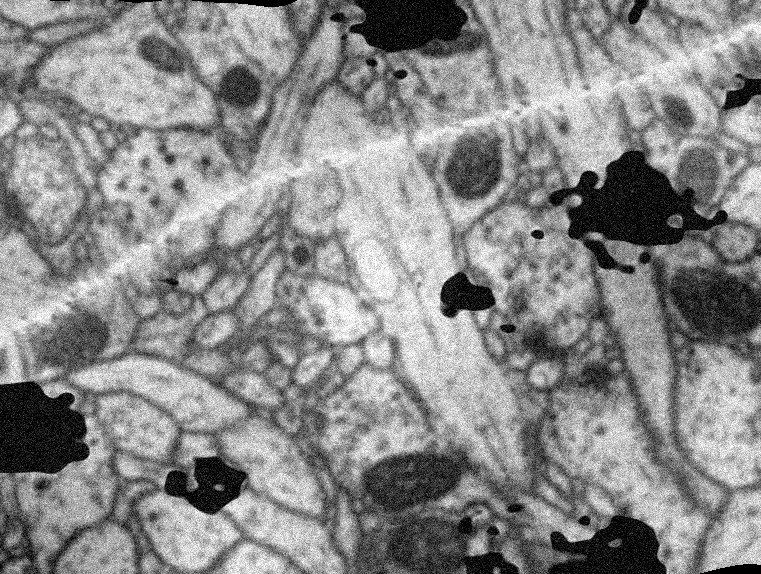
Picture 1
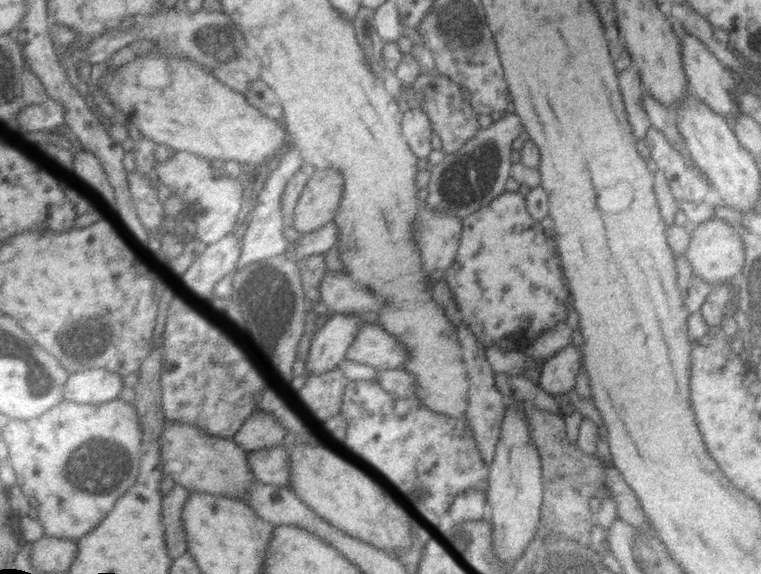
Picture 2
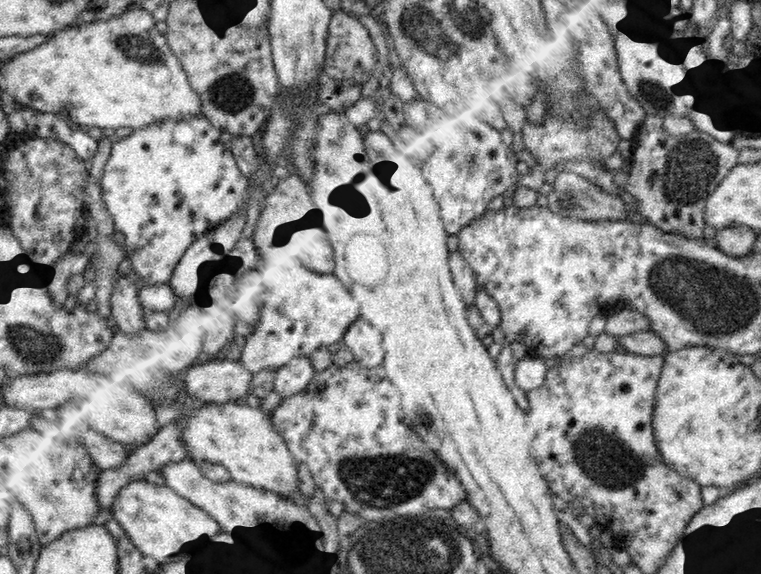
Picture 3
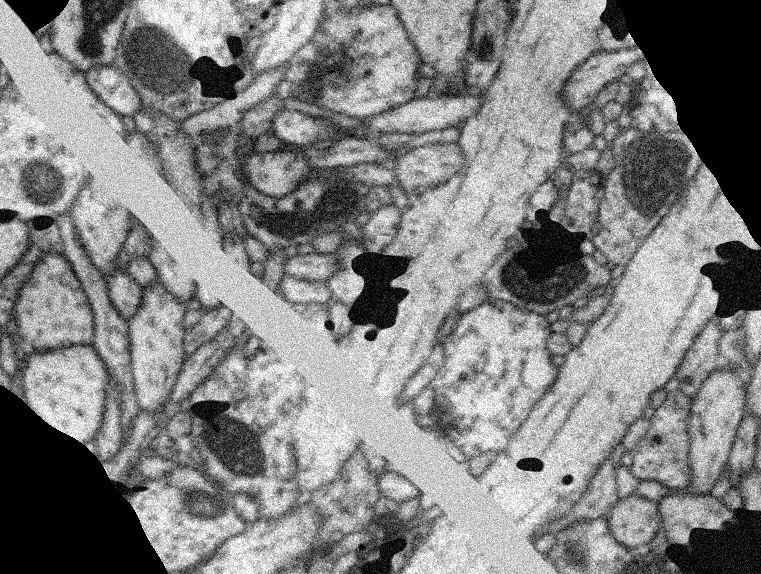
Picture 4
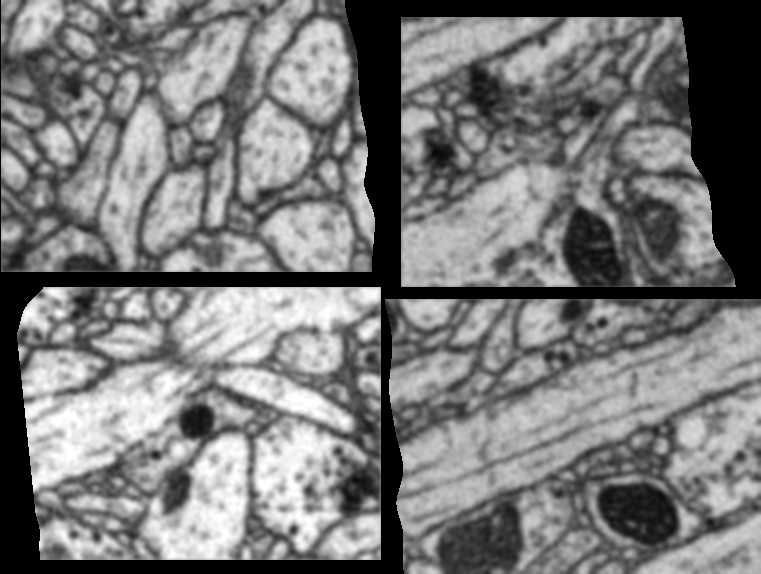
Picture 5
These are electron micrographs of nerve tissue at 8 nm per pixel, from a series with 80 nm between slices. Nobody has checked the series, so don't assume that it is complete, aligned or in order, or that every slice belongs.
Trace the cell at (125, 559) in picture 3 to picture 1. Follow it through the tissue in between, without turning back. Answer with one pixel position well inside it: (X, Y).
(152, 572)

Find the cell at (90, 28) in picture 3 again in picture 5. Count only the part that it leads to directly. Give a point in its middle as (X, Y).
(197, 521)

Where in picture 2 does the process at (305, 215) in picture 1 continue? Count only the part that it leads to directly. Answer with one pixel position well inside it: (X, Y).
(317, 205)

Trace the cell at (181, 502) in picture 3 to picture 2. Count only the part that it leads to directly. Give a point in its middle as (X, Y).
(229, 542)

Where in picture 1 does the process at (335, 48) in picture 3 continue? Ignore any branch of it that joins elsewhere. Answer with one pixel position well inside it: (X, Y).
(359, 41)

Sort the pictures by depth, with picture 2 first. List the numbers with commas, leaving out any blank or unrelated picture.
2, 4, 5, 1, 3

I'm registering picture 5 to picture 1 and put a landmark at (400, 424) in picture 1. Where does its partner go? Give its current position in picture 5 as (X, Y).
(540, 281)

